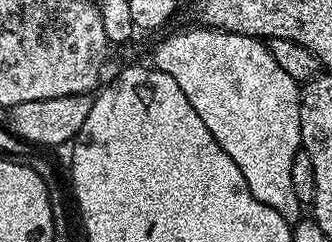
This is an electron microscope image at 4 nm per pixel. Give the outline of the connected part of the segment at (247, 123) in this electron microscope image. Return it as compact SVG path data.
M197 25L196 30L180 30L169 38L164 38L156 46L150 59L155 69L166 72L182 88L186 100L190 100L194 112L202 116L202 124L210 128L210 136L218 140L222 152L238 164L246 179L246 188L254 200L262 200L266 208L274 208L282 220L295 224L302 217L302 203L294 196L294 183L290 177L290 167L294 156L302 149L300 144L300 87L285 70L278 65L278 60L270 56L267 45L261 39L245 34L231 34L225 30L214 30Z

